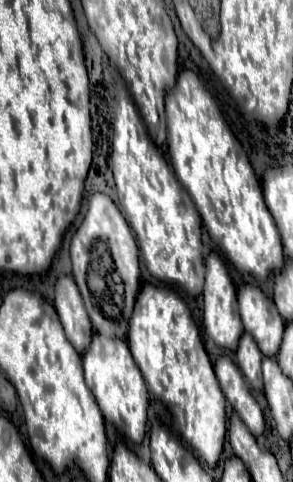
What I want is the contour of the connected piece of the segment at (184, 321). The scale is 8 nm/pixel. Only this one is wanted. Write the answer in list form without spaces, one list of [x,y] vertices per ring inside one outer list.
[[[144,284],[130,318],[128,346],[142,370],[148,390],[170,408],[174,426],[184,442],[188,442],[208,466],[214,466],[222,454],[226,436],[226,402],[224,394],[220,394],[216,374],[212,374],[212,362],[202,344],[200,328],[182,296],[168,288]]]

